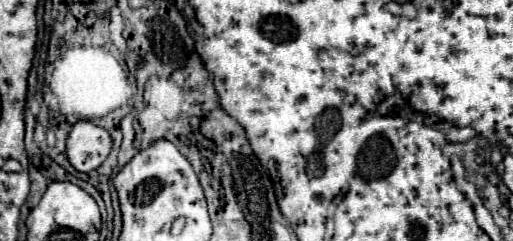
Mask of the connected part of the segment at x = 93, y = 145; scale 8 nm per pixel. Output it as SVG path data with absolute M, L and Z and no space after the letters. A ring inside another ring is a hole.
M86 120L76 122L66 140L68 160L78 172L96 170L108 158L110 150L112 150L110 134L104 128L96 126L94 122Z

